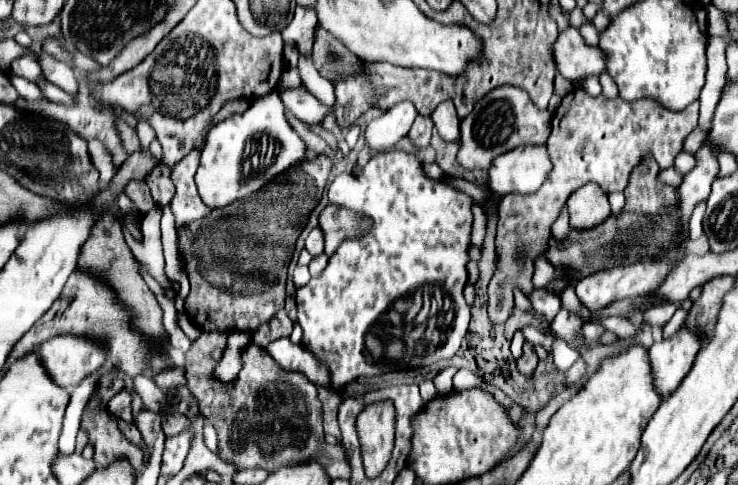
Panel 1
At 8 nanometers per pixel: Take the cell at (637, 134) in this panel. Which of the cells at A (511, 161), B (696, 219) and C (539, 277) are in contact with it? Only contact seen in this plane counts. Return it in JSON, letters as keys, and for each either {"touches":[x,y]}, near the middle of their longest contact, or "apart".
{"A":{"touches":[542,184]},"B":"apart","C":{"touches":[534,270]}}

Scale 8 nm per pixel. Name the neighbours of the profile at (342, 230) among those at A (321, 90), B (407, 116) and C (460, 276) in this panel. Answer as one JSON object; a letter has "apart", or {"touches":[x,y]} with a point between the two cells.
{"A":"apart","B":"apart","C":{"touches":[354,213]}}

